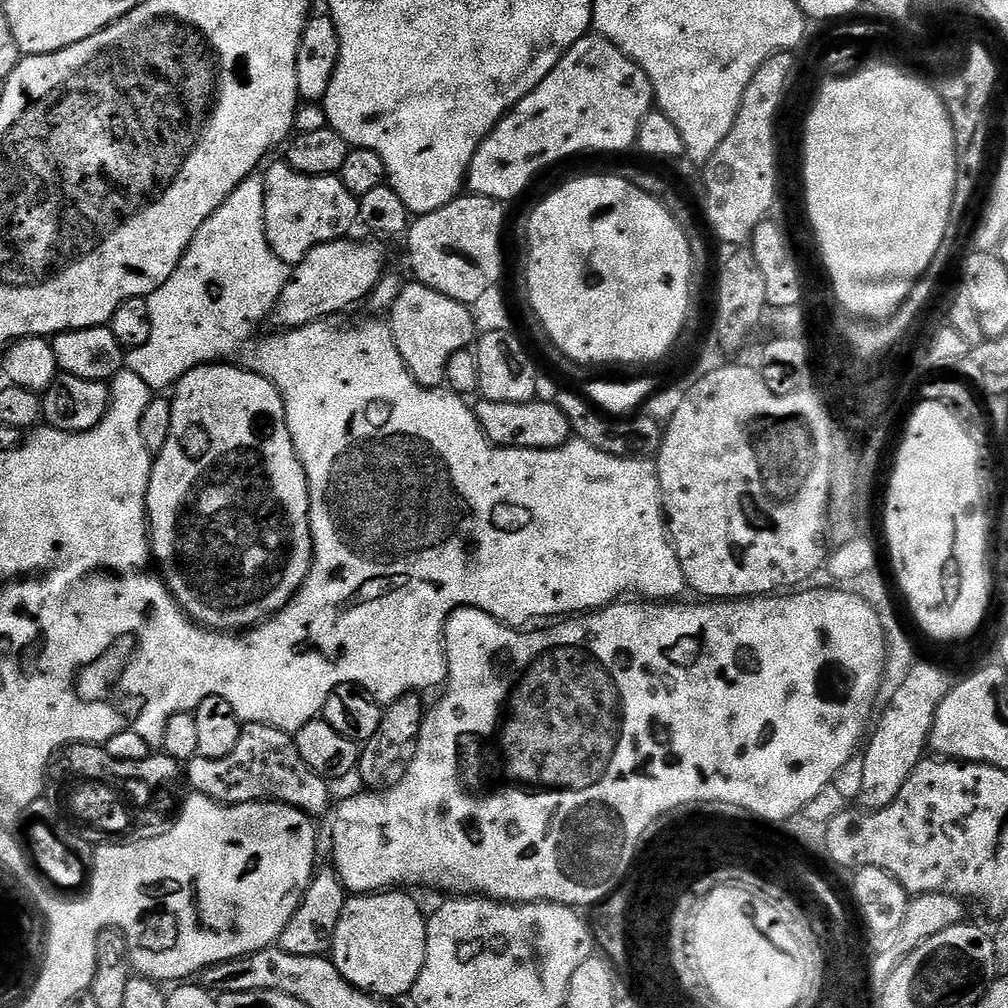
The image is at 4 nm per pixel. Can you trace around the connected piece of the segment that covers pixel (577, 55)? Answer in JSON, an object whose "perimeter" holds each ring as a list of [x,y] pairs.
{"perimeter":[[[599,34],[583,36],[560,59],[558,66],[542,78],[542,82],[526,98],[502,117],[494,130],[478,146],[474,158],[468,167],[466,188],[471,195],[494,198],[509,202],[520,196],[528,188],[528,183],[543,168],[564,160],[567,156],[576,156],[579,152],[624,152],[635,145],[638,130],[642,122],[653,111],[654,97],[652,84],[646,74],[618,46],[614,46]]]}

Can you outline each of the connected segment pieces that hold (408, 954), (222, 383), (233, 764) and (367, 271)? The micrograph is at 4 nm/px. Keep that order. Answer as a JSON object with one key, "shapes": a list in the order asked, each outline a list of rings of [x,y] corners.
{"shapes":[[[[385,890],[375,894],[356,894],[345,902],[342,918],[338,918],[338,930],[334,930],[330,959],[336,963],[346,982],[381,998],[407,997],[411,993],[426,962],[428,937],[426,912],[420,909],[419,902],[412,896],[415,895],[404,890]]],[[[228,362],[200,364],[191,368],[174,385],[171,393],[172,417],[170,438],[166,446],[155,453],[150,474],[150,486],[146,506],[148,507],[148,534],[152,545],[151,559],[160,563],[159,575],[172,591],[172,597],[179,602],[189,620],[205,630],[225,634],[240,634],[281,612],[296,597],[296,591],[303,586],[312,565],[312,518],[308,514],[308,479],[302,462],[294,450],[290,430],[286,426],[286,410],[275,384],[262,378],[247,367],[231,368]]],[[[244,724],[238,734],[238,743],[234,750],[226,754],[226,758],[202,758],[195,756],[187,761],[186,780],[191,791],[198,796],[205,796],[219,804],[252,804],[255,800],[267,800],[278,804],[289,804],[302,810],[308,816],[320,818],[320,815],[333,803],[329,781],[319,776],[306,762],[302,762],[302,754],[298,754],[295,739],[289,733],[265,724]]],[[[341,238],[314,246],[314,250],[310,250],[310,254],[306,254],[306,258],[291,269],[286,286],[280,291],[276,307],[272,309],[271,319],[276,320],[277,329],[301,328],[315,320],[339,317],[336,316],[339,312],[371,297],[372,291],[386,274],[384,248],[380,245],[383,243],[372,238],[352,239]]]]}

